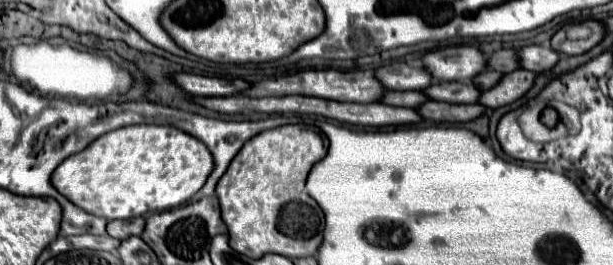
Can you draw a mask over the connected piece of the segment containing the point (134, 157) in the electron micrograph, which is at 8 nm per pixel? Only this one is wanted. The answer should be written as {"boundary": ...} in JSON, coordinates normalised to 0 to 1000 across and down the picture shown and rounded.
{"boundary":[[[210,472],[155,525],[139,570],[106,600],[83,683],[96,728],[142,804],[184,834],[305,766],[334,698],[347,630],[344,570],[321,517],[282,472]]]}

